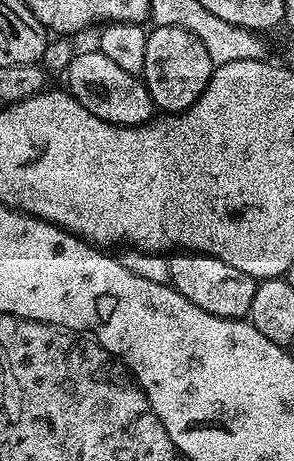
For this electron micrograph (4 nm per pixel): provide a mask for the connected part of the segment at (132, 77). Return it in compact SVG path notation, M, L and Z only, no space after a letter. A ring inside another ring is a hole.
M91 48L91 50L84 51L83 54L76 55L67 64L66 82L65 85L68 87L70 95L76 100L80 100L80 104L84 104L84 108L88 108L88 112L92 112L92 116L100 116L100 120L105 122L111 122L117 126L142 126L155 117L156 107L143 79L132 72L124 72L124 68L120 68L115 62L108 60L108 56L104 56L97 48Z

